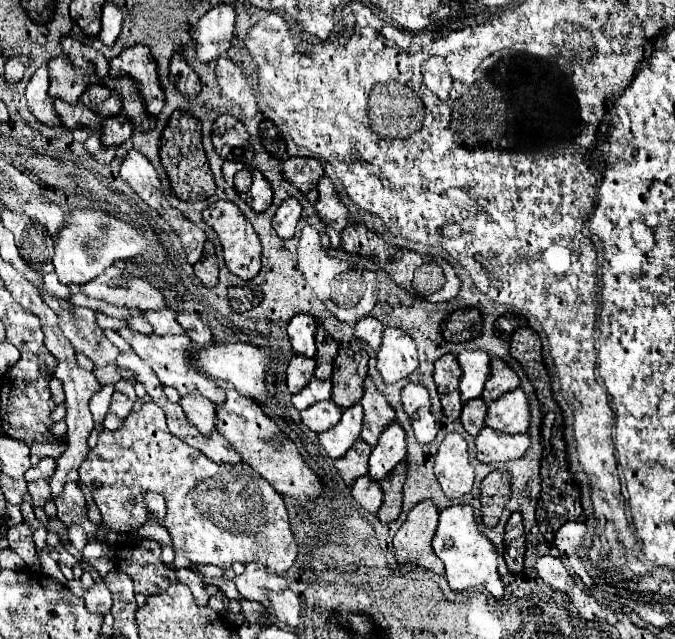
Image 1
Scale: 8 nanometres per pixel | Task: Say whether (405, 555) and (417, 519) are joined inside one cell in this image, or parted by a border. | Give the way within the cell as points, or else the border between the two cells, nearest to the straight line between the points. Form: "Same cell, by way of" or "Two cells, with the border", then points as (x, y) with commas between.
Same cell, by way of (412, 537)

